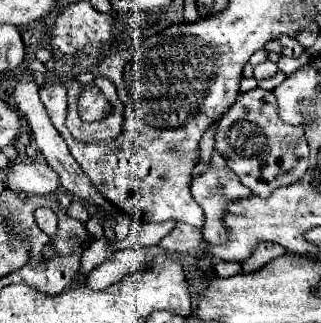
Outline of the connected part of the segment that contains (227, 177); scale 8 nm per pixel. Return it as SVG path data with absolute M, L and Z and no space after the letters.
M208 167L204 175L192 181L190 191L206 213L206 225L202 229L204 241L210 245L228 241L228 229L222 221L226 205L236 199L246 199L252 191L248 191L228 167Z

